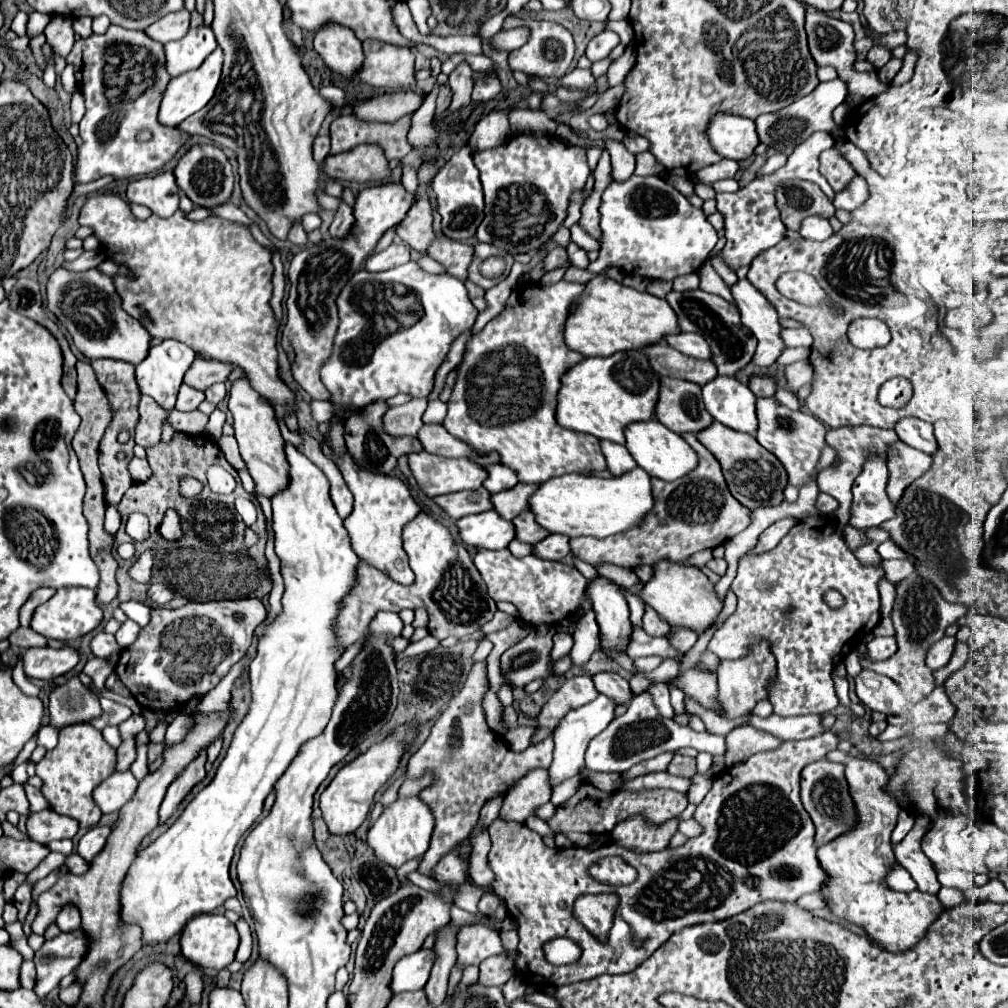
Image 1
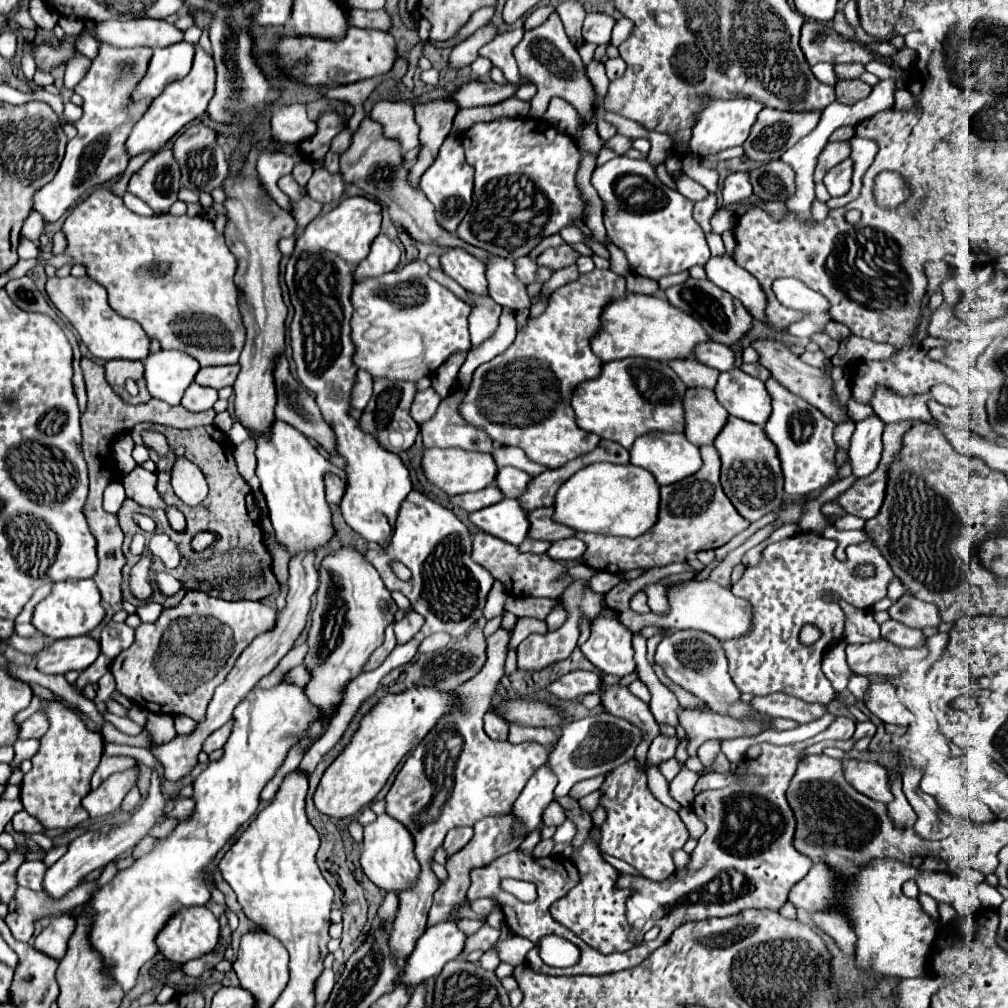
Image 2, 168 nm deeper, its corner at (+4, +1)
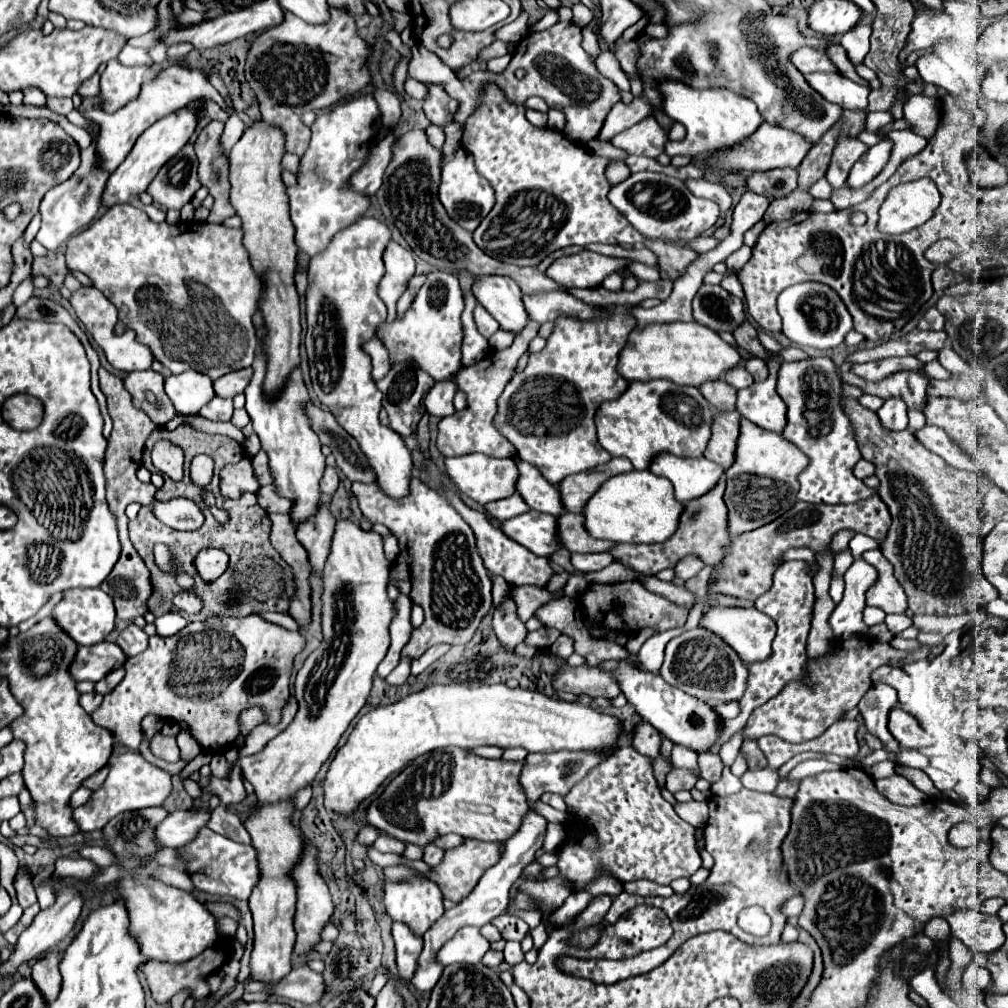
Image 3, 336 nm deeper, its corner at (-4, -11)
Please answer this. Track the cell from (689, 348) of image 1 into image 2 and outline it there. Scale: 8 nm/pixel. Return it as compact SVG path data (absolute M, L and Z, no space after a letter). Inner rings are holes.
M701 343L701 345L695 345L693 349L693 355L695 359L699 359L703 365L707 367L713 367L717 371L727 371L733 367L733 361L735 361L735 355L729 347L725 345L719 345L719 343Z

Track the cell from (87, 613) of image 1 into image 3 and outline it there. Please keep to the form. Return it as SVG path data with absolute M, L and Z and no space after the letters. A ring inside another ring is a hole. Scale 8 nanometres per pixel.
M99 587L65 591L65 597L53 609L53 617L59 621L59 627L63 631L67 631L79 645L101 643L115 627L115 607L113 607L113 601Z

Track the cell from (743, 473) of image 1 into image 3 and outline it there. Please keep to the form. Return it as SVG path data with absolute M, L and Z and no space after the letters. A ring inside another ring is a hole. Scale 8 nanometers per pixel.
M741 417L741 435L739 449L735 457L735 465L731 465L725 473L727 489L725 489L725 505L727 505L727 531L731 535L739 535L743 531L757 529L759 525L767 525L773 519L781 517L787 509L791 509L797 501L799 491L799 473L807 467L809 459L799 453L799 449L783 439L777 433L765 431Z

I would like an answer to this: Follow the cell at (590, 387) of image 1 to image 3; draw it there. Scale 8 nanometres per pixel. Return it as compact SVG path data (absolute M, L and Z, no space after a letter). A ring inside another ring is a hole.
M631 381L623 397L605 401L599 407L599 413L595 415L595 425L597 425L599 445L603 449L607 449L612 457L627 457L637 471L645 471L649 469L653 457L659 453L671 453L677 457L703 457L703 451L711 437L713 417L715 417L715 409L699 393L699 389L681 387L671 381L649 381L649 383Z

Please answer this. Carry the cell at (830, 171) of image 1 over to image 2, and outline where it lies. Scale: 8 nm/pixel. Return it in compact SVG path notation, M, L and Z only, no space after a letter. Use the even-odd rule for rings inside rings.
M827 143L825 149L821 151L819 159L817 159L817 169L815 169L815 183L821 183L825 173L839 165L841 161L845 161L849 157L851 149L847 149L847 143Z

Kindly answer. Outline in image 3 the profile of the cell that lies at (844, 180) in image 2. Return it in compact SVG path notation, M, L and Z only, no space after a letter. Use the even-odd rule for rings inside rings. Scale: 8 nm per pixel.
M883 137L877 145L869 147L869 151L863 157L859 157L859 161L853 165L847 179L847 187L863 187L865 183L869 183L887 165L891 145L893 141L889 137Z

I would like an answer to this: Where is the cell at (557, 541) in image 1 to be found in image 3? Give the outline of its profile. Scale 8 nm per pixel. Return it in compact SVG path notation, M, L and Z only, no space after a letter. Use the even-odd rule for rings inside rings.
M573 553L571 555L571 563L575 569L579 571L585 571L585 573L593 573L593 571L599 571L607 565L611 565L615 559L611 553Z

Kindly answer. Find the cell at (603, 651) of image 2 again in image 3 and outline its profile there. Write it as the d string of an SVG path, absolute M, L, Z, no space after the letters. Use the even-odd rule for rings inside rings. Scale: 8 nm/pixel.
M607 661L607 663L601 663L599 667L615 669L615 677L619 677L619 687L623 695L627 697L627 701L663 737L667 737L669 741L677 745L693 749L695 753L707 753L711 751L711 747L715 747L717 737L721 733L721 719L715 715L711 705L683 693L677 687L667 685L661 675L637 669L633 663L625 661L625 665L621 665L621 661Z

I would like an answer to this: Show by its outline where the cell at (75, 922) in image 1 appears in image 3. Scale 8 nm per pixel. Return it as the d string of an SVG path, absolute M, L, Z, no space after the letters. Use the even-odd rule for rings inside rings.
M47 953L45 959L39 959L33 965L33 983L39 989L39 993L43 995L45 1003L55 1001L57 993L59 993L59 961L61 961L61 953Z

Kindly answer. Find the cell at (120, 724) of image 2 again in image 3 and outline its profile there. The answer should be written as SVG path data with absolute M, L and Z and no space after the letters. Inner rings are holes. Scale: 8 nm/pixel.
M249 615L241 619L233 617L211 617L207 621L189 623L181 633L173 637L149 637L149 647L129 657L125 663L125 679L105 695L101 707L91 713L91 719L109 729L123 745L138 750L142 739L141 721L145 715L157 715L163 719L187 723L191 735L207 753L223 753L229 743L241 731L239 717L241 711L249 707L261 707L267 725L277 725L281 721L281 711L289 699L289 679L293 671L293 659L305 647L305 637L299 631L287 631L273 625L259 615ZM185 675L191 675L191 683L185 683Z

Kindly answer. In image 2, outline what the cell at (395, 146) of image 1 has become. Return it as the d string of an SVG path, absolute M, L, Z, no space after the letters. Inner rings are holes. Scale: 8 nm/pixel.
M377 101L369 113L369 119L377 121L383 127L387 139L399 141L403 151L411 151L419 145L419 125L415 121L413 107L407 103Z

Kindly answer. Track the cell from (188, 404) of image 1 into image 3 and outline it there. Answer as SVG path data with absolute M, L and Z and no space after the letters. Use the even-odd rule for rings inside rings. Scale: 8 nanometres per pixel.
M213 397L201 411L201 417L211 419L211 421L231 421L233 415L233 399L223 399L223 397Z

